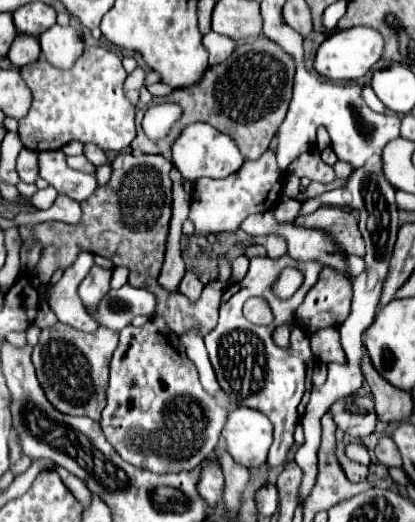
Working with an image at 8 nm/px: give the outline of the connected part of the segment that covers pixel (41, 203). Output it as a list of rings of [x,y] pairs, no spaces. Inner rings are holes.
[[[49,186],[49,188],[45,188],[45,190],[39,190],[39,192],[31,198],[31,202],[33,202],[35,208],[47,210],[47,208],[51,208],[51,204],[55,202],[55,198],[57,198],[57,190]]]

